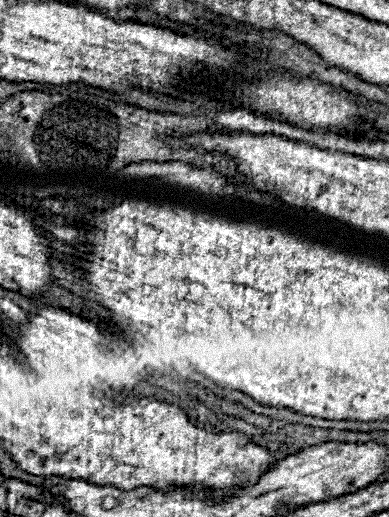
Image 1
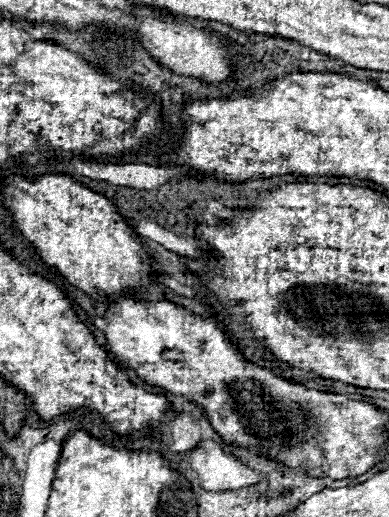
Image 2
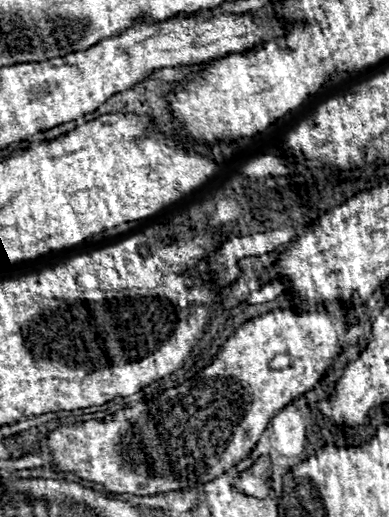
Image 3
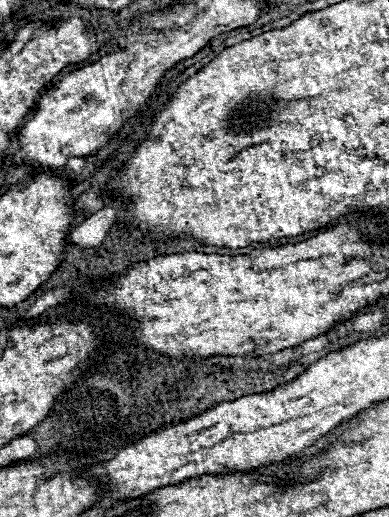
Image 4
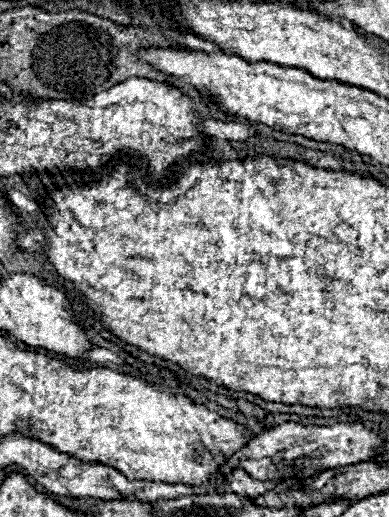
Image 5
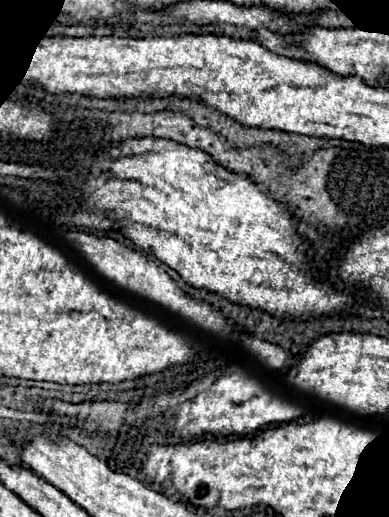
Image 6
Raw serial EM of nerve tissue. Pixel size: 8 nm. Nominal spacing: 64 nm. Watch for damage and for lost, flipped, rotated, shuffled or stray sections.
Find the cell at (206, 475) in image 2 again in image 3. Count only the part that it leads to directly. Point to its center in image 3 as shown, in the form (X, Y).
(255, 483)

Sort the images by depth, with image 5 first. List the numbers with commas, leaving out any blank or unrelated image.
5, 1, 6, 4, 2, 3

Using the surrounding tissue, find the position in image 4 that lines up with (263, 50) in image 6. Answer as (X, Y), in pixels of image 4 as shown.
(249, 473)

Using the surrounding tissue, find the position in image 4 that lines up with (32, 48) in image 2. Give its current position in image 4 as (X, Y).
(16, 424)

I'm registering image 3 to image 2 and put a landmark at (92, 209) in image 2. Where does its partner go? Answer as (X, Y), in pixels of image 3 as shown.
(358, 207)

